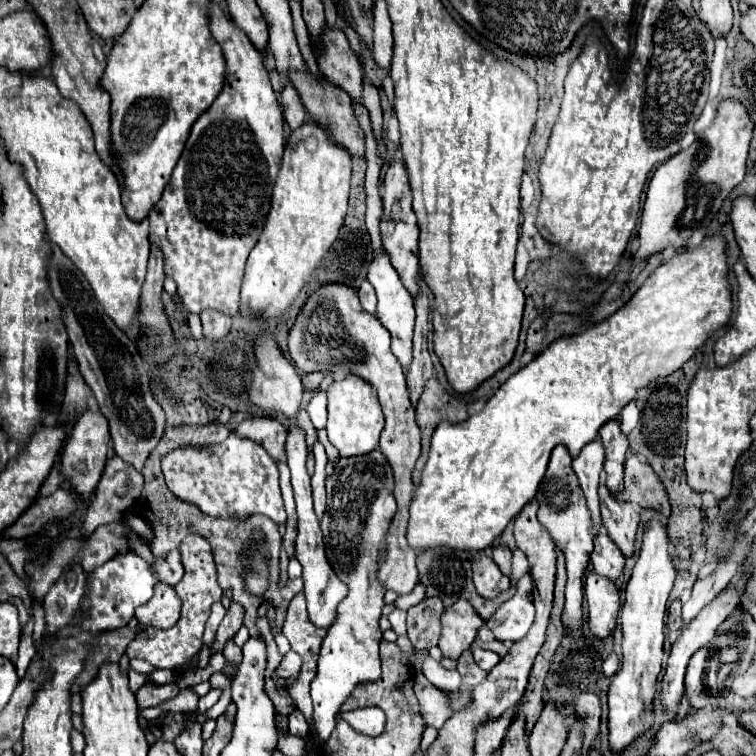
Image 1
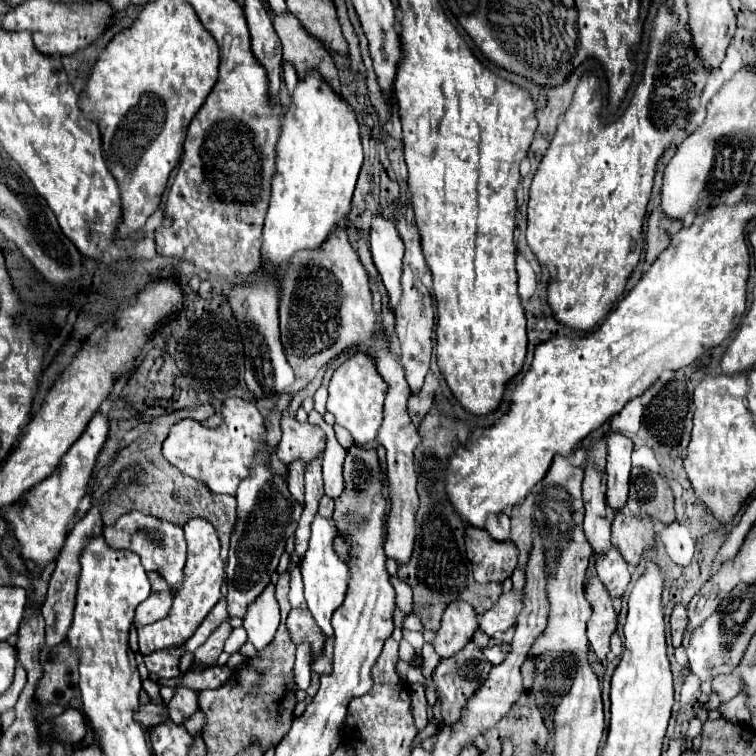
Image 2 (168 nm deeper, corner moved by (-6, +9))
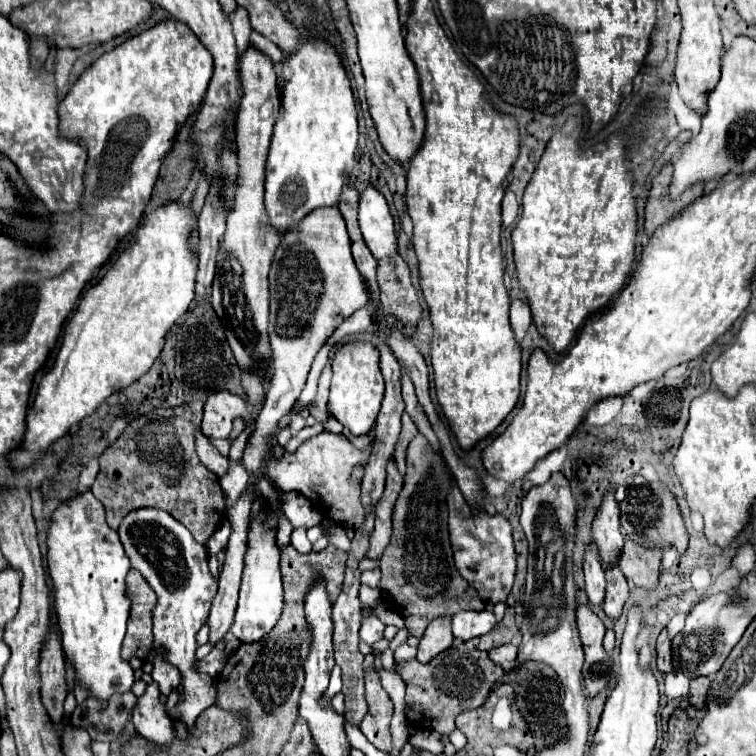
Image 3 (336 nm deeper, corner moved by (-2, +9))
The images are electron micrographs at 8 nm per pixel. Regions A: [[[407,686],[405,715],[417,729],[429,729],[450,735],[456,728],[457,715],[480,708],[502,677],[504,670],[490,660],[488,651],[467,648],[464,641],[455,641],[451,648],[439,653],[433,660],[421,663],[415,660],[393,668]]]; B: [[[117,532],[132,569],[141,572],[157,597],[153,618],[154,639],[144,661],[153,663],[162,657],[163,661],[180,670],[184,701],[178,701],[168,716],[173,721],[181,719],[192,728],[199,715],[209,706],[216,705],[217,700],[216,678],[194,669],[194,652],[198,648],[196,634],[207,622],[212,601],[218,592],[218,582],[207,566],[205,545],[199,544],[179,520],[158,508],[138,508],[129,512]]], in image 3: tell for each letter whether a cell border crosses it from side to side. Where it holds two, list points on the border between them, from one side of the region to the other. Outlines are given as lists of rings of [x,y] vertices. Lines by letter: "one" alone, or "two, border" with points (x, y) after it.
A: one
B: one

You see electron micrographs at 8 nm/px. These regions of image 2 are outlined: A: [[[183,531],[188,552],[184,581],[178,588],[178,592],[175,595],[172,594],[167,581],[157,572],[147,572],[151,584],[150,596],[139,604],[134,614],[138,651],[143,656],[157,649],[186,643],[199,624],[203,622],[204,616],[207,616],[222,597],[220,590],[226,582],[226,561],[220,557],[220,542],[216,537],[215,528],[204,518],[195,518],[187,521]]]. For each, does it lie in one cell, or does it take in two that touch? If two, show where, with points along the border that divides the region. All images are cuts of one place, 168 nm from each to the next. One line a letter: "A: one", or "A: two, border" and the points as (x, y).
A: two, border (174, 595), (167, 615), (137, 629)

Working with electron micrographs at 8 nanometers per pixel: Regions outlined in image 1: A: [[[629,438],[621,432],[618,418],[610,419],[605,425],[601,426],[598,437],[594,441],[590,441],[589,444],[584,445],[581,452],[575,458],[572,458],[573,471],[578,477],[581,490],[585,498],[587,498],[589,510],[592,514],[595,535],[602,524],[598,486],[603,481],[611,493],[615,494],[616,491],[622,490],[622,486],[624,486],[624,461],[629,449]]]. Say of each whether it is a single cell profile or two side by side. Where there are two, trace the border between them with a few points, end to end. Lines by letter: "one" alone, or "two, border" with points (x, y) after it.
A: two, border (598, 436), (604, 449), (603, 480)

